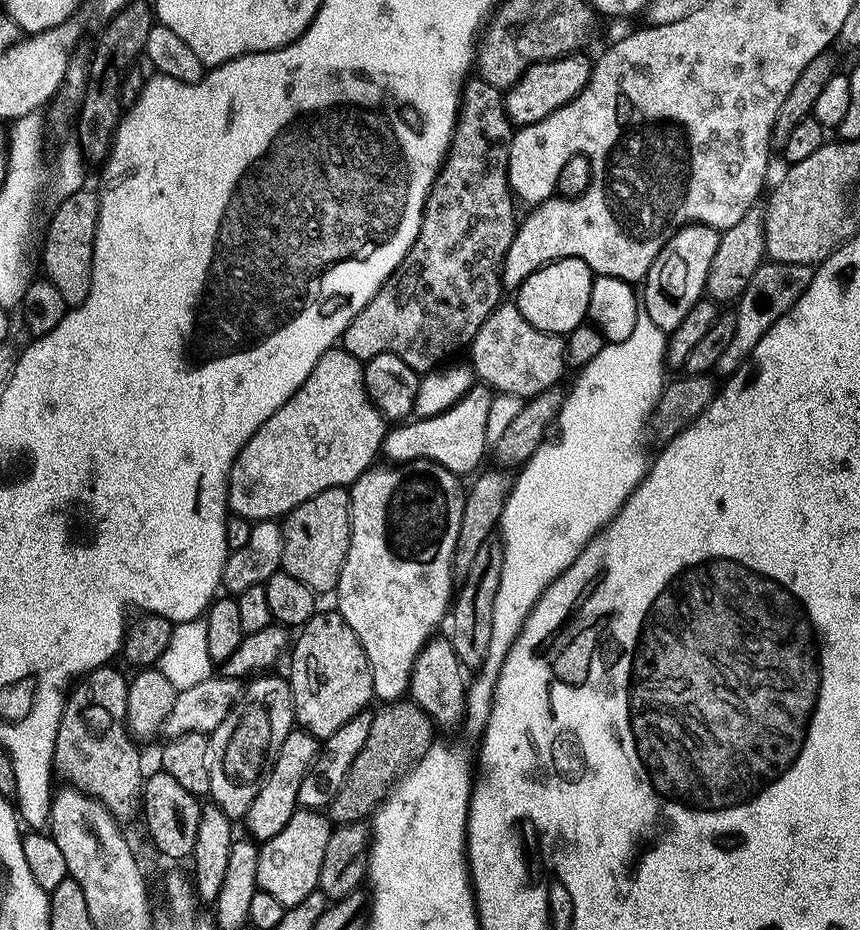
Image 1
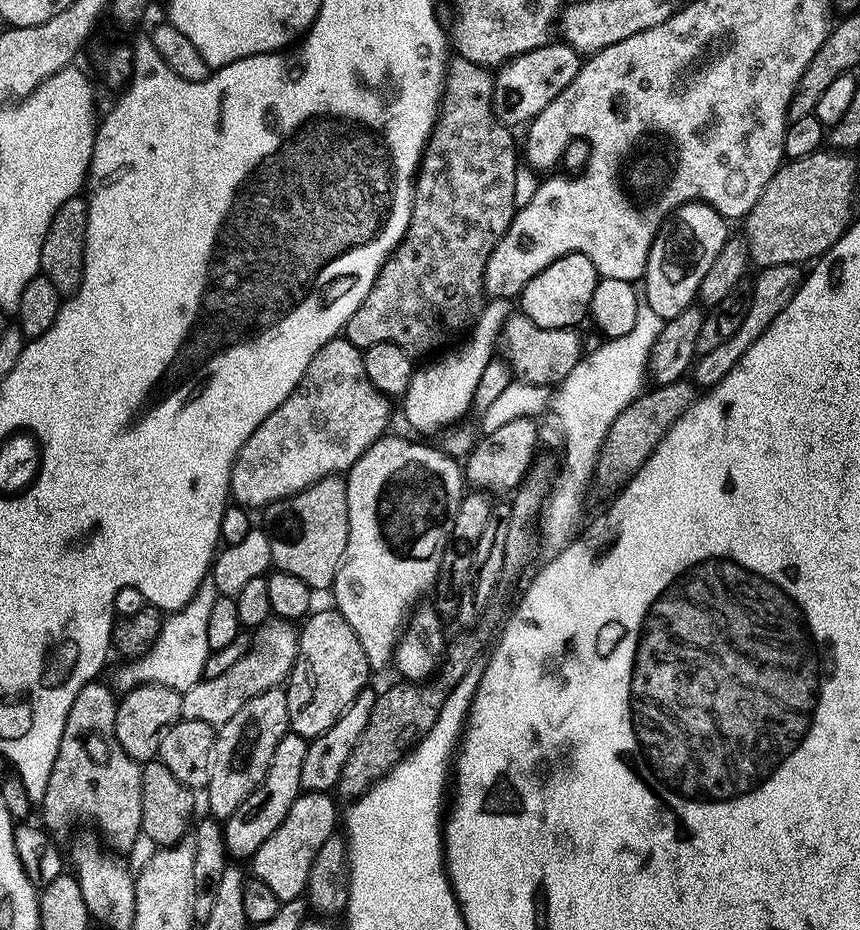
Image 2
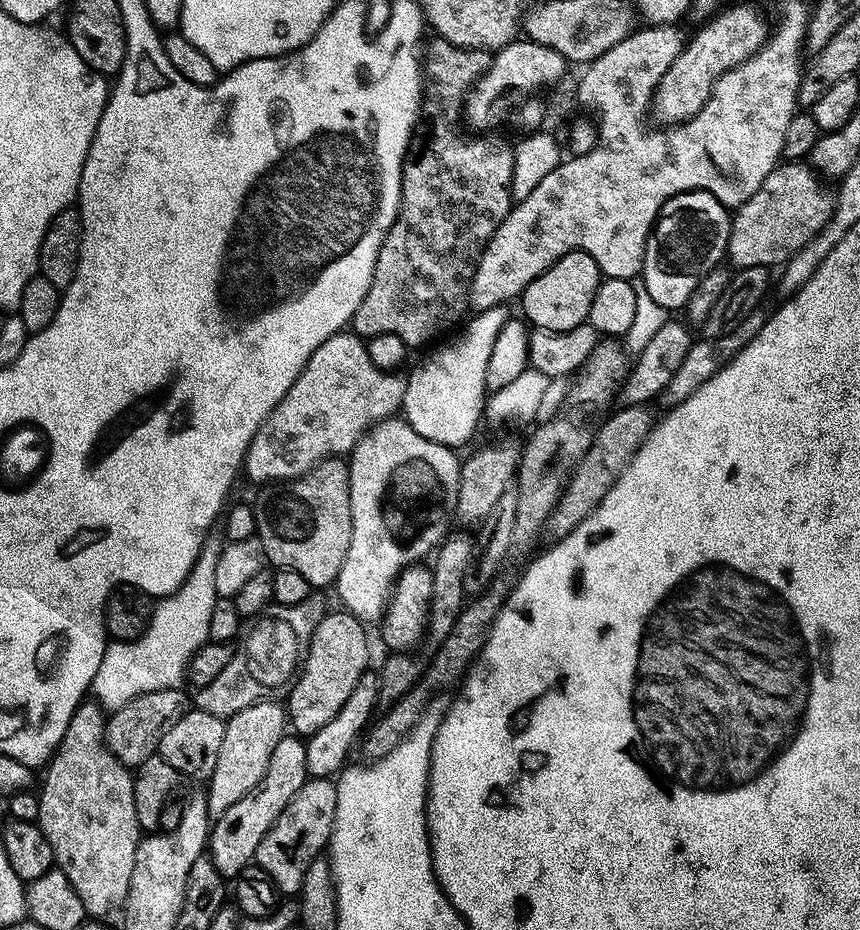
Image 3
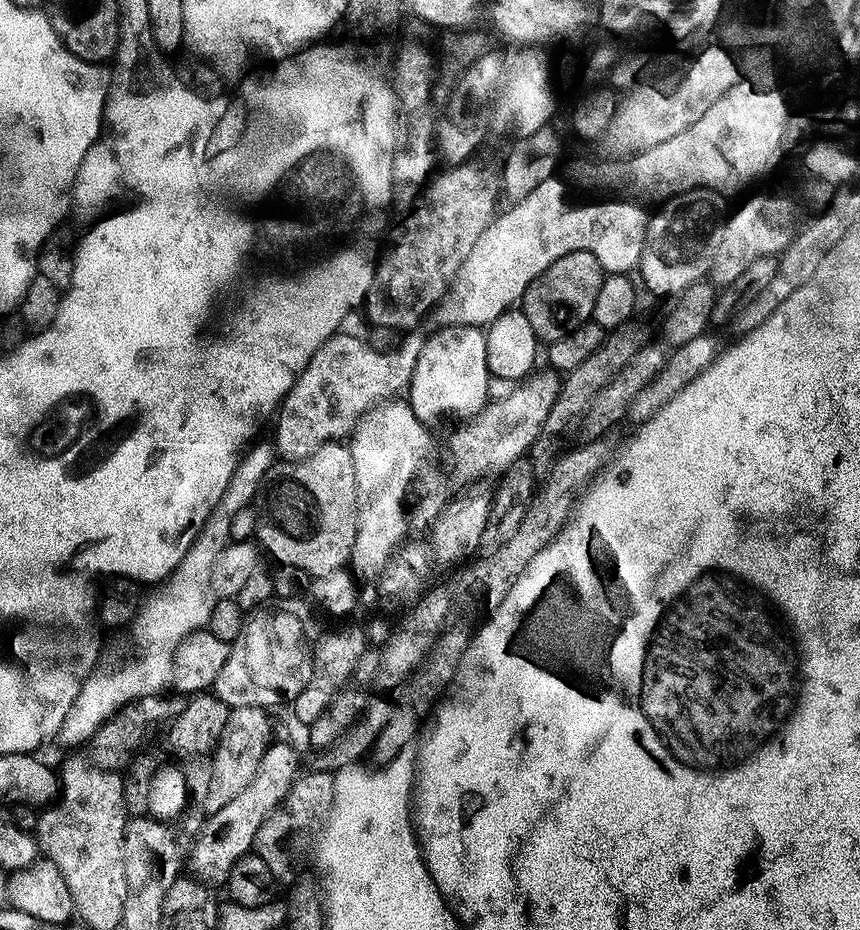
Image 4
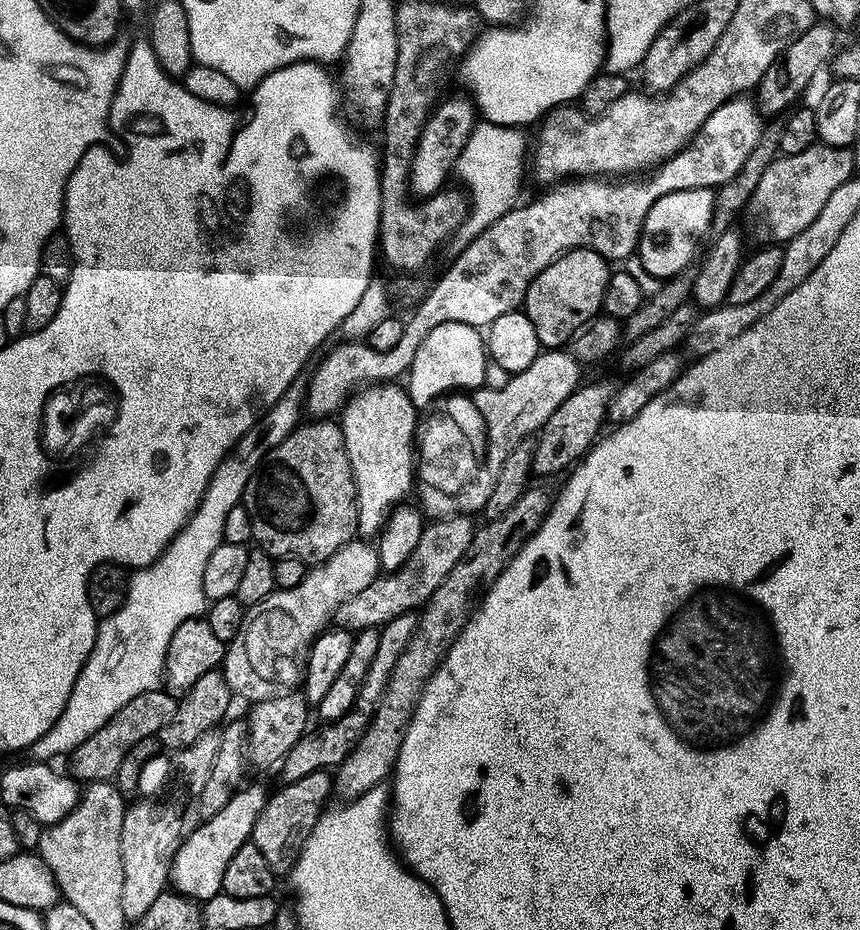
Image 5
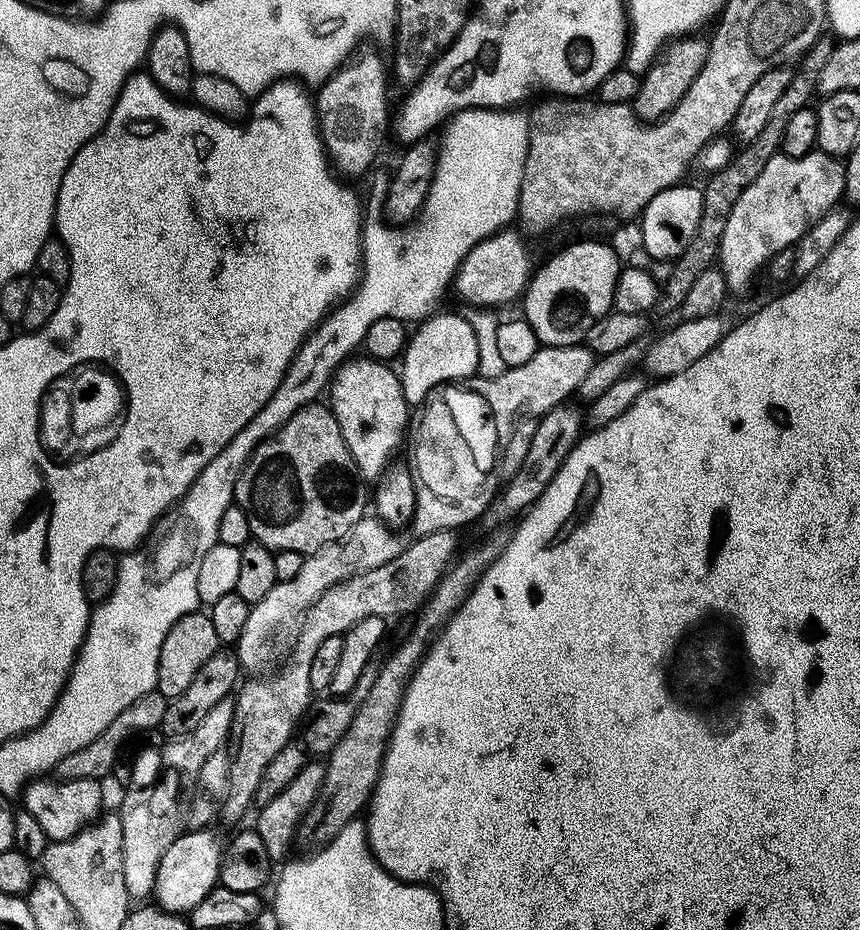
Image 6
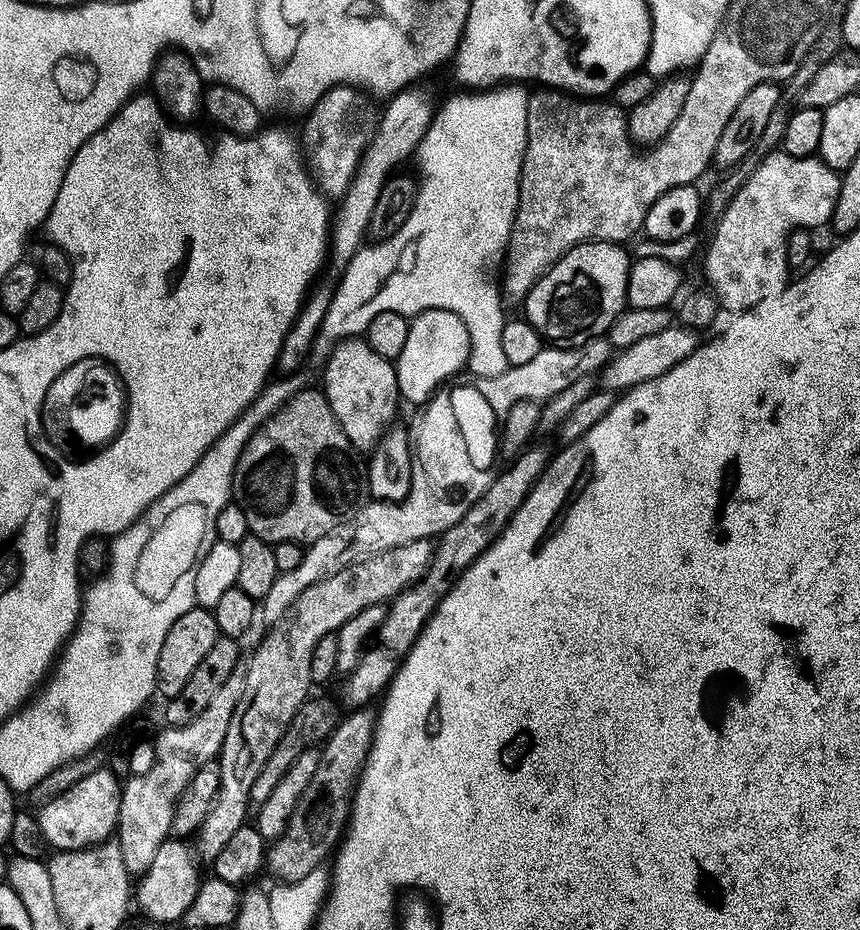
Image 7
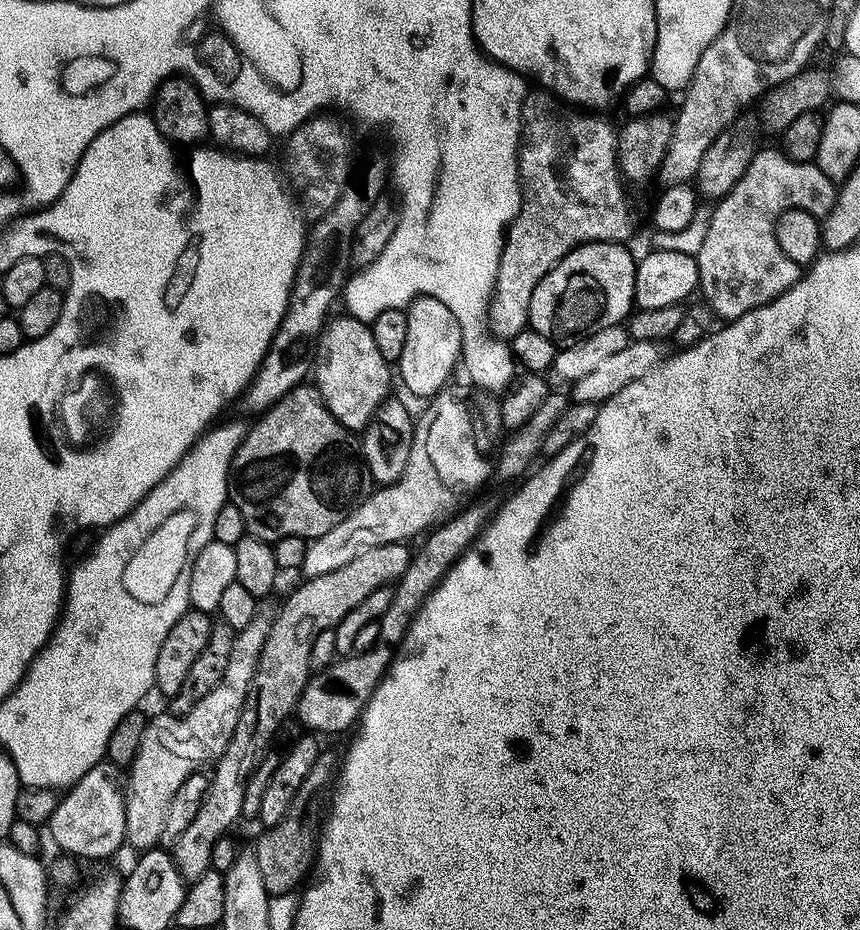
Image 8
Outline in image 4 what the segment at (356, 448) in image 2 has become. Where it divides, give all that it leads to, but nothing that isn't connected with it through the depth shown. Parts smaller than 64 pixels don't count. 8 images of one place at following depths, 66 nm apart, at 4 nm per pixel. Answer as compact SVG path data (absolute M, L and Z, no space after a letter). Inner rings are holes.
M344 330L337 331L335 336L322 342L322 346L314 350L310 362L306 362L302 374L296 376L294 386L285 394L284 401L275 413L275 455L280 460L300 460L318 446L343 441L360 420L363 412L369 412L375 404L381 404L383 400L399 397L412 383L416 359L425 339L425 333L420 333L420 330L405 331L396 347L389 352L374 350L374 346L370 346L363 335L347 336Z

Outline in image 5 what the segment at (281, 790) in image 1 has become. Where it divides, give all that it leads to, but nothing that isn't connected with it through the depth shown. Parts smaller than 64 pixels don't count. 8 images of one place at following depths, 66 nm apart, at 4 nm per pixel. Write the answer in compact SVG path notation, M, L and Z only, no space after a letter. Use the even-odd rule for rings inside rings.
M260 784L241 787L232 795L230 802L218 814L210 819L197 823L196 828L182 842L178 854L174 856L170 884L175 891L188 899L203 902L220 893L222 874L238 846L249 843L258 814L266 806L270 792Z

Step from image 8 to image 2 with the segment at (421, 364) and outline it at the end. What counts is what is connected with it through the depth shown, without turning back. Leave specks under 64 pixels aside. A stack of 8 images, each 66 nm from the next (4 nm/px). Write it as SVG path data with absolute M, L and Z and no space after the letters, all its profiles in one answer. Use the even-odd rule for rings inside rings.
M489 299L461 348L453 347L448 350L453 352L445 351L443 353L445 356L441 360L436 360L425 368L417 367L413 371L410 386L402 397L404 416L408 419L410 427L417 428L420 432L432 432L435 428L447 429L460 422L455 420L462 419L466 414L469 415L474 390L478 390L478 381L482 379L482 370L486 370L486 366L494 358L492 350L495 346L497 349L504 323L508 321L509 316L513 315L513 312L514 304L511 299Z

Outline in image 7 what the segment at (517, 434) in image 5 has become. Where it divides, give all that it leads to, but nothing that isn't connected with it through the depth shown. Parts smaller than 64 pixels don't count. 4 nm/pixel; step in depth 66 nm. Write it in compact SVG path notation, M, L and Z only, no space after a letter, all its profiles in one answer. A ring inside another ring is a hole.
M597 338L571 346L544 346L537 357L530 358L522 366L510 366L498 378L479 378L478 387L482 398L490 402L497 417L504 417L518 402L535 400L543 402L557 396L566 386L578 382L578 378L599 373L612 359L614 349L607 339Z

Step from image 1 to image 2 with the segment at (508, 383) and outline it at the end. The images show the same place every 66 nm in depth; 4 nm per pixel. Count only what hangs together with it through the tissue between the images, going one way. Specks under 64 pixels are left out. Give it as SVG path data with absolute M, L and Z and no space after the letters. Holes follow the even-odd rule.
M513 314L504 323L502 333L503 359L512 370L517 381L526 384L558 386L578 366L585 355L585 341L571 328L539 328L530 318L523 314Z

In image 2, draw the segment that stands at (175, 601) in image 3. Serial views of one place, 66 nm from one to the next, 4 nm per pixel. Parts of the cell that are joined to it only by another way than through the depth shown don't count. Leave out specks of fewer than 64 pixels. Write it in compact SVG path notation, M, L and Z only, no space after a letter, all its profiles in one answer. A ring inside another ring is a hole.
M211 579L204 580L194 594L191 602L178 612L171 613L163 621L157 640L144 656L129 659L116 672L115 687L120 690L137 688L139 684L161 684L170 686L176 692L183 694L204 679L204 667L208 657L206 642L206 625L210 619L210 609L213 608L218 593Z

